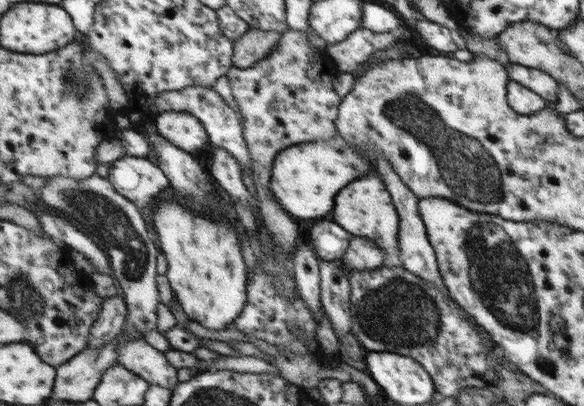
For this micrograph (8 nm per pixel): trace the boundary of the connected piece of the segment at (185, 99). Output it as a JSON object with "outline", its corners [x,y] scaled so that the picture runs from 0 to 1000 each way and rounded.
{"outline":[[[341,207],[320,212],[317,219],[286,224],[277,239],[274,234],[265,239],[265,259],[271,278],[276,281],[288,273],[308,273],[334,283],[351,308],[360,357],[385,365],[406,394],[409,411],[428,414],[430,387],[426,387],[426,377],[421,372],[421,352],[416,347],[414,300],[409,298],[409,288],[399,266],[392,266],[385,256],[375,229],[368,227],[361,209]]]}

